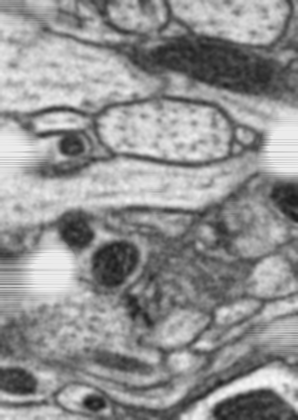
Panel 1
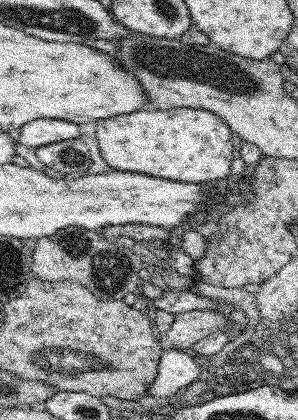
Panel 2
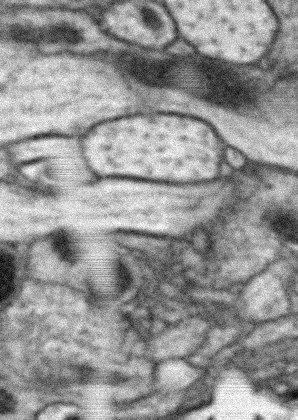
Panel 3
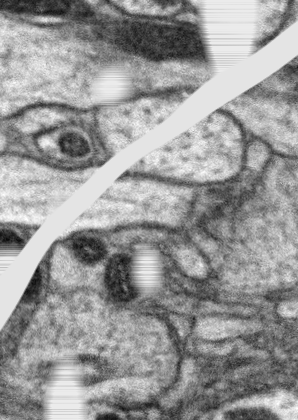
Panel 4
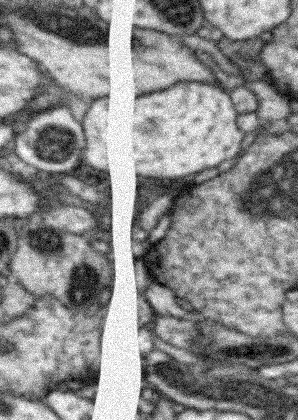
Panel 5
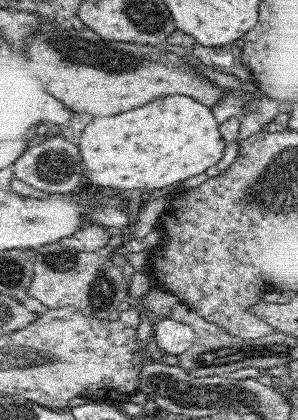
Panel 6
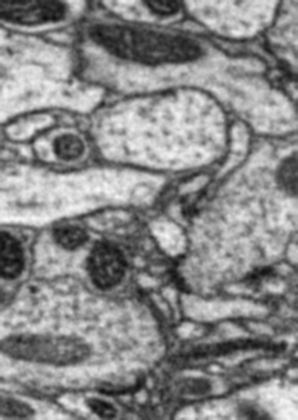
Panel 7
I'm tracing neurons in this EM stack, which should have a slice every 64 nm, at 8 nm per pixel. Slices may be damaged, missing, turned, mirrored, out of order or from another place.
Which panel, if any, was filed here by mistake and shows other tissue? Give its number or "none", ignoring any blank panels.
none

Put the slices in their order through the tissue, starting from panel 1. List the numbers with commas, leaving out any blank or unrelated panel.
1, 3, 2, 4, 7, 6, 5

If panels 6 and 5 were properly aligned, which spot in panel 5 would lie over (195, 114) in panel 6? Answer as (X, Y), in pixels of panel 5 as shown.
(218, 105)

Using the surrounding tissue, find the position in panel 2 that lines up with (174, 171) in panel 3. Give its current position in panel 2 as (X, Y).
(187, 168)

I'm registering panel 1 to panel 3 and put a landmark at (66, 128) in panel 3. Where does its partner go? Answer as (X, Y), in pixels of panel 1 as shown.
(78, 105)

